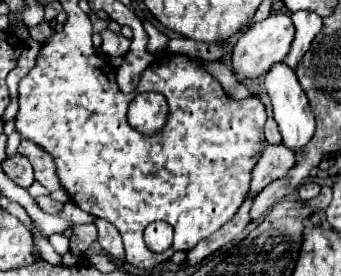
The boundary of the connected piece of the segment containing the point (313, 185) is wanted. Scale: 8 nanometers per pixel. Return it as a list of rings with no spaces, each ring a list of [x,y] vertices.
[[[308,180],[308,182],[304,182],[304,184],[300,186],[300,198],[302,198],[302,200],[312,200],[312,198],[316,198],[318,194],[320,194],[320,184],[318,184],[318,182]]]

